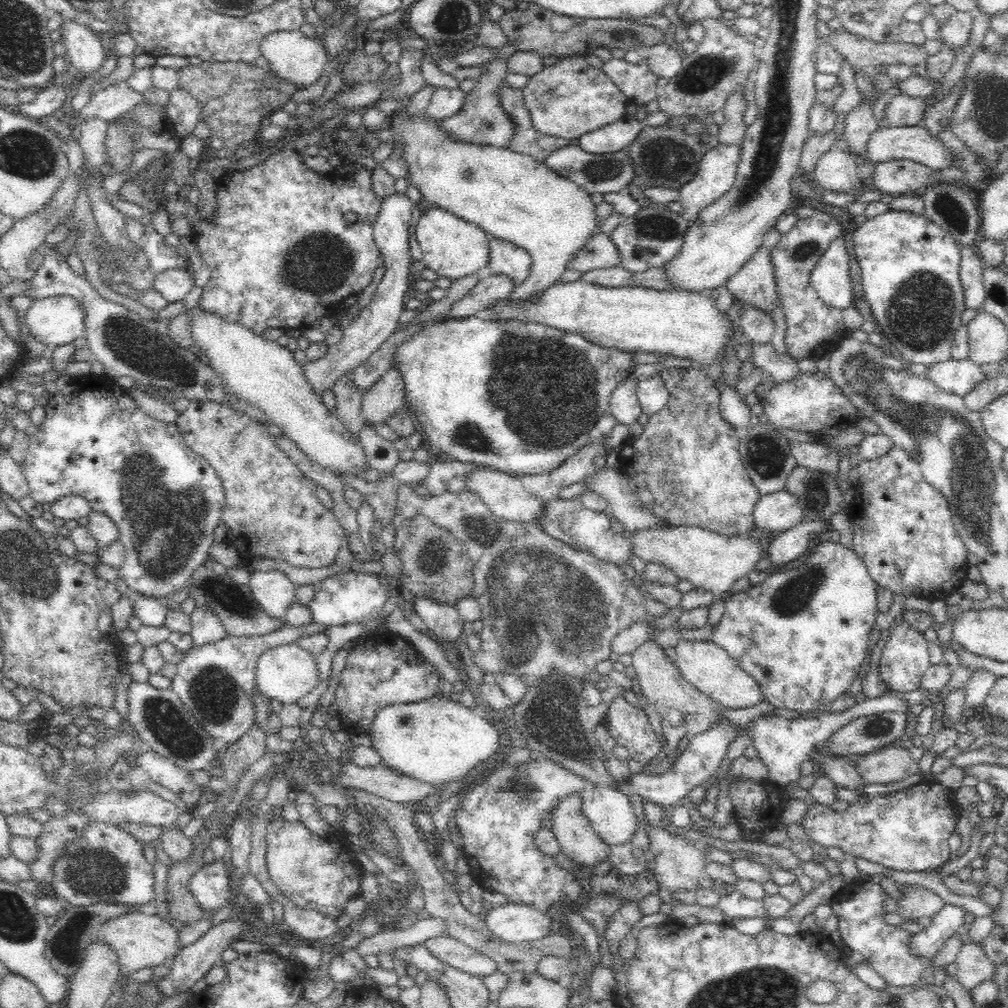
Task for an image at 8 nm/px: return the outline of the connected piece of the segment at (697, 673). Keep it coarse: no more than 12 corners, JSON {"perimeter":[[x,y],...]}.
{"perimeter":[[681,640],[688,683],[726,708],[763,701],[759,684],[712,641]]}

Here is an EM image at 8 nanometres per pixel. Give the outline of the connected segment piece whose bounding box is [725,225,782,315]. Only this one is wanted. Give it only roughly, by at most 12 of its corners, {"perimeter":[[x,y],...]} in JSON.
{"perimeter":[[772,226],[752,260],[725,282],[736,301],[770,315],[778,298]]}

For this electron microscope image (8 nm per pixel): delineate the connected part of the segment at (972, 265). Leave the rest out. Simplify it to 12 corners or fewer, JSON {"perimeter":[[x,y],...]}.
{"perimeter":[[961,246],[959,279],[965,308],[980,310],[986,297],[976,248]]}

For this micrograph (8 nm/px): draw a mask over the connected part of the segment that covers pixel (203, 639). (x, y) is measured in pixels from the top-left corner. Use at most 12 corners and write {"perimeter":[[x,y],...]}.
{"perimeter":[[208,607],[190,614],[192,648],[227,637]]}

